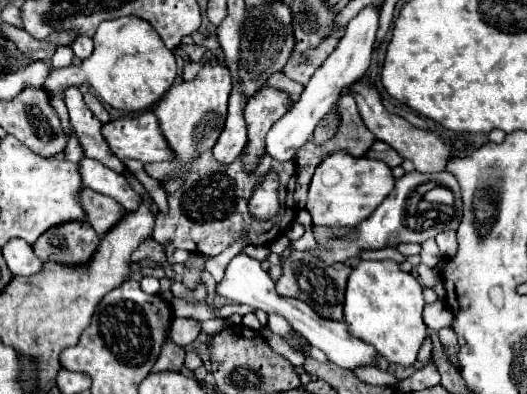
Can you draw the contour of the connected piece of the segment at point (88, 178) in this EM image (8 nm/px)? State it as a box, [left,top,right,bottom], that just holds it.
[79,157,141,211]

